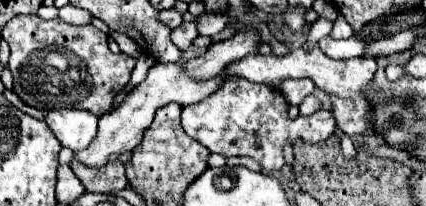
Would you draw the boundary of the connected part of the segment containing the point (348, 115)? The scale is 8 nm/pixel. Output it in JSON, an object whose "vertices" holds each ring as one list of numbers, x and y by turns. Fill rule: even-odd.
{"vertices":[[331,94,333,114,337,120,337,126,353,136,353,134,371,134,369,128,365,128,365,108,369,108,367,100,363,96,359,98,339,98]]}

